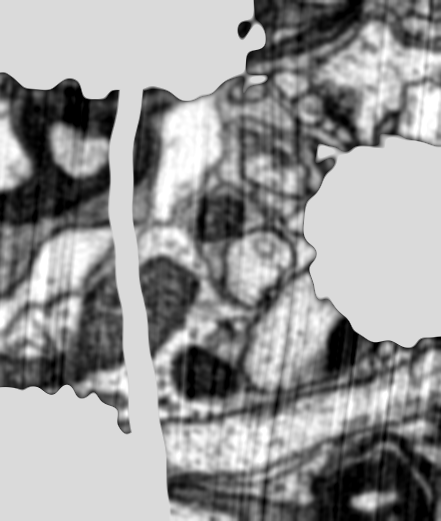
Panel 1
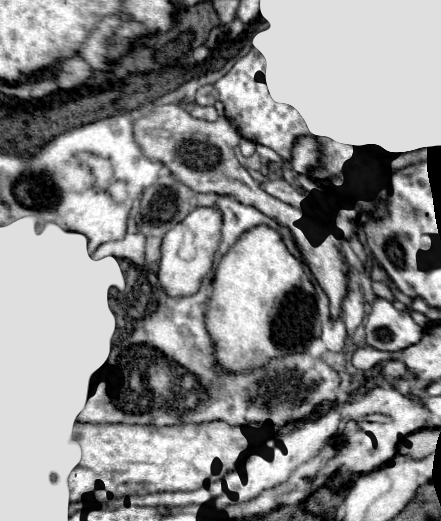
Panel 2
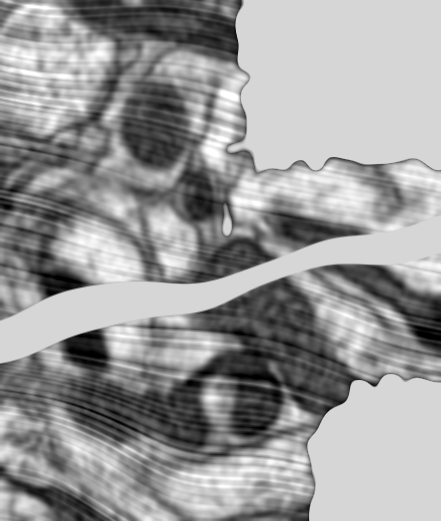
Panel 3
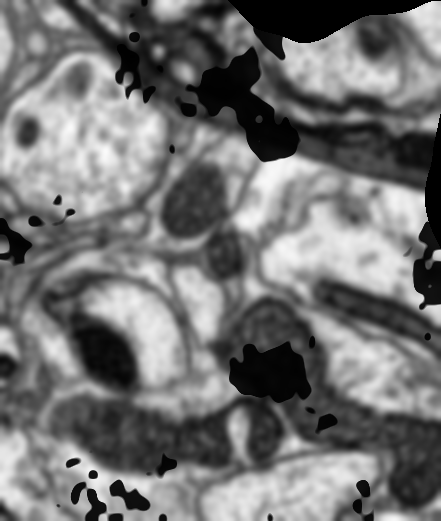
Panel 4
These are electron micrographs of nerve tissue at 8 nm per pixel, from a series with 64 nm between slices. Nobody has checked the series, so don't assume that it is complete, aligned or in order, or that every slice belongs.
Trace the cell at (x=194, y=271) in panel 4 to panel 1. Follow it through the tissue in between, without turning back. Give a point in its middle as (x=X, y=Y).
(x=258, y=258)

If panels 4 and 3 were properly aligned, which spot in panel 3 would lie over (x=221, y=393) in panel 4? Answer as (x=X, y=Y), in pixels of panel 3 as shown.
(x=191, y=356)

